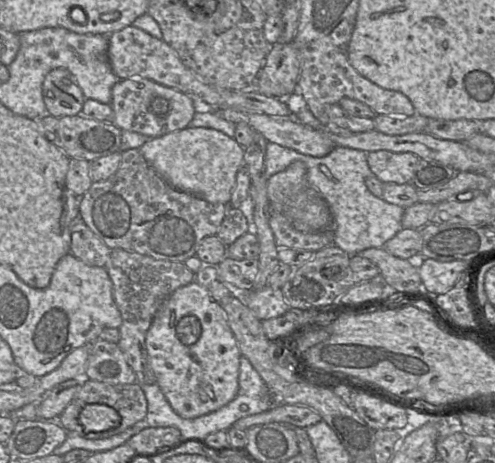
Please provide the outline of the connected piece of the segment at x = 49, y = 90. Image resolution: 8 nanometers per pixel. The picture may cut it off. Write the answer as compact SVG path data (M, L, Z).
M65 68L51 70L46 75L42 88L48 114L54 117L81 114L86 98L69 70Z

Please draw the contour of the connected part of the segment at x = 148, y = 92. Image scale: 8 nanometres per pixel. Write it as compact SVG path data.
M147 78L120 79L112 88L113 123L122 131L132 131L150 138L189 126L199 103L191 96Z

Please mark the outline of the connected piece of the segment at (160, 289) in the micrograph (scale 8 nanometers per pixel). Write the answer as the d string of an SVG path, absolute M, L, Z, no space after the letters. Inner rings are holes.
M113 249L105 268L113 283L113 297L122 317L118 346L136 375L139 384L155 384L146 349L146 333L163 302L181 286L195 281L193 273L183 262L159 260L137 252Z

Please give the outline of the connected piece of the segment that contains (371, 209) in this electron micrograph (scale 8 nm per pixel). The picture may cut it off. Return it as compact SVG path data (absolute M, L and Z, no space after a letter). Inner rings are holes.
M268 141L264 165L266 180L297 160L306 165L309 184L329 206L333 217L335 246L349 255L357 255L368 248L382 248L403 229L402 216L405 209L374 196L365 184L366 178L373 175L367 163L367 152L339 146L326 156L313 157Z

